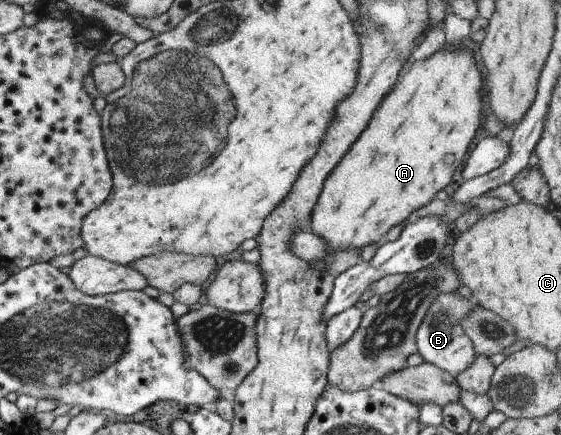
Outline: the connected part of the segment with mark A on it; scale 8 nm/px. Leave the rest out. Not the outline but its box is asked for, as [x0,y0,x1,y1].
[310,46,481,251]

